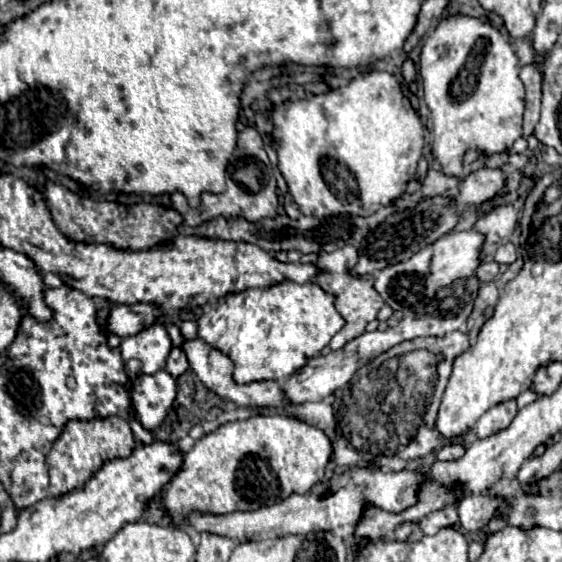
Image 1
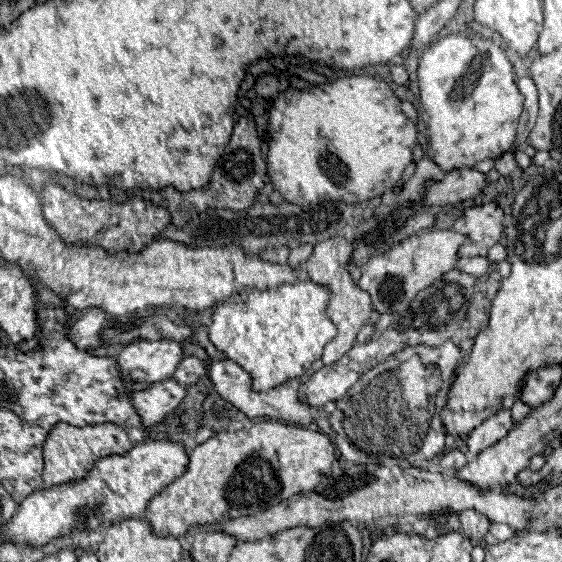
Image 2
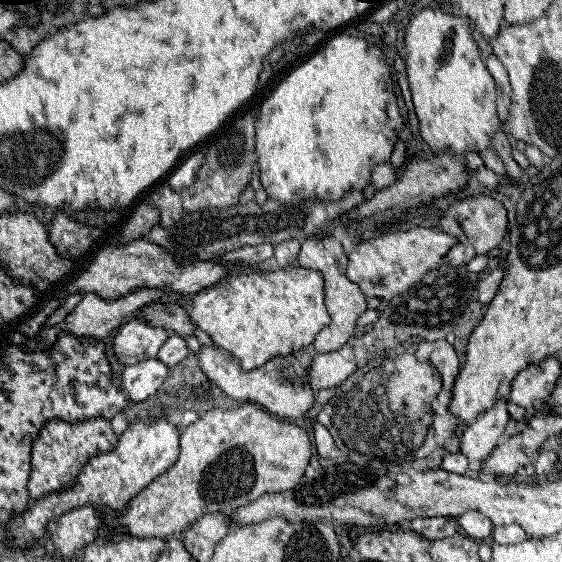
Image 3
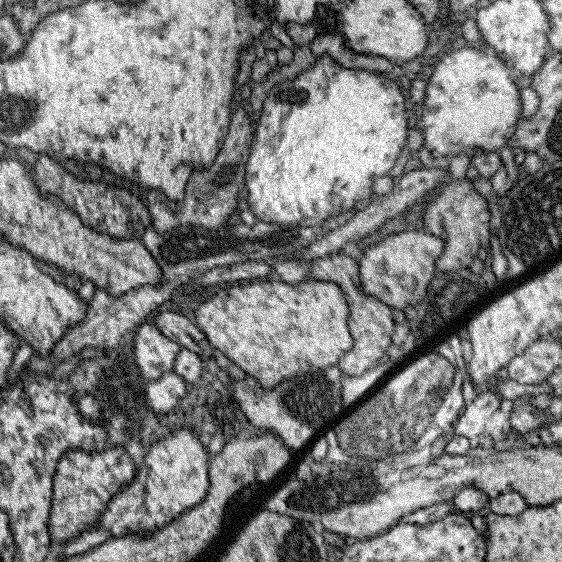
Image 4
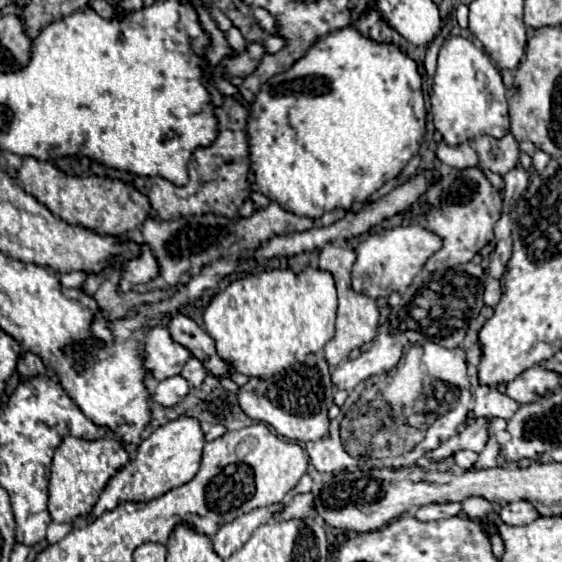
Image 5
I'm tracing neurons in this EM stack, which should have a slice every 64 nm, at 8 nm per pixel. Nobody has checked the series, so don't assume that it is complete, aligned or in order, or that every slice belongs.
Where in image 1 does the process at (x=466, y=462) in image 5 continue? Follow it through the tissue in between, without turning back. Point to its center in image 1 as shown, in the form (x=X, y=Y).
(x=453, y=452)

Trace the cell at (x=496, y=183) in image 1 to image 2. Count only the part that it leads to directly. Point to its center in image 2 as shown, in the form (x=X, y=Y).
(x=461, y=186)

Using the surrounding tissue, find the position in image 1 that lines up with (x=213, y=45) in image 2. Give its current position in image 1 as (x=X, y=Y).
(x=200, y=51)

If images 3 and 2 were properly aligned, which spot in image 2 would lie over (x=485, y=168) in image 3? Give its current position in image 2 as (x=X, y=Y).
(x=489, y=171)

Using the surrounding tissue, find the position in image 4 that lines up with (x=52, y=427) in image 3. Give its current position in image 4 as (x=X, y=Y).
(x=74, y=458)

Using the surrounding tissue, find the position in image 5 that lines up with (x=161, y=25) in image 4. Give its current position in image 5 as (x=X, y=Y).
(x=137, y=36)

